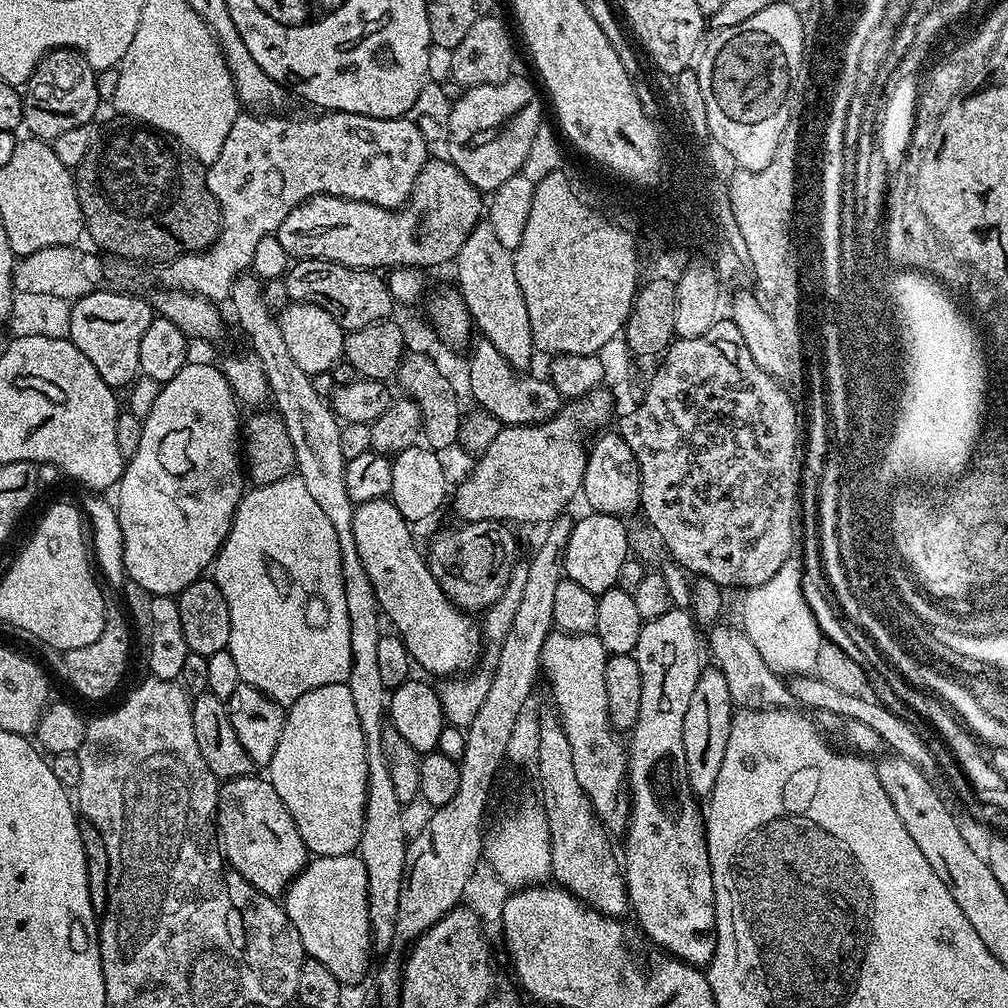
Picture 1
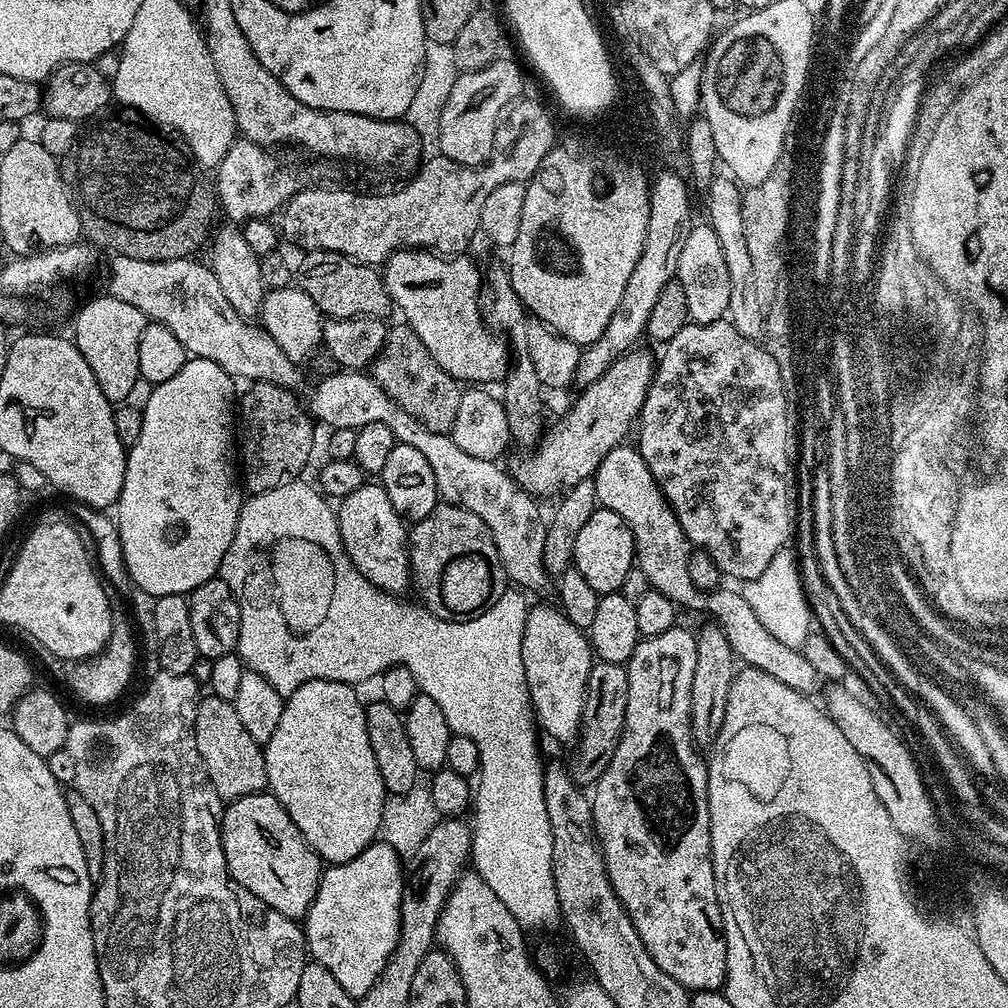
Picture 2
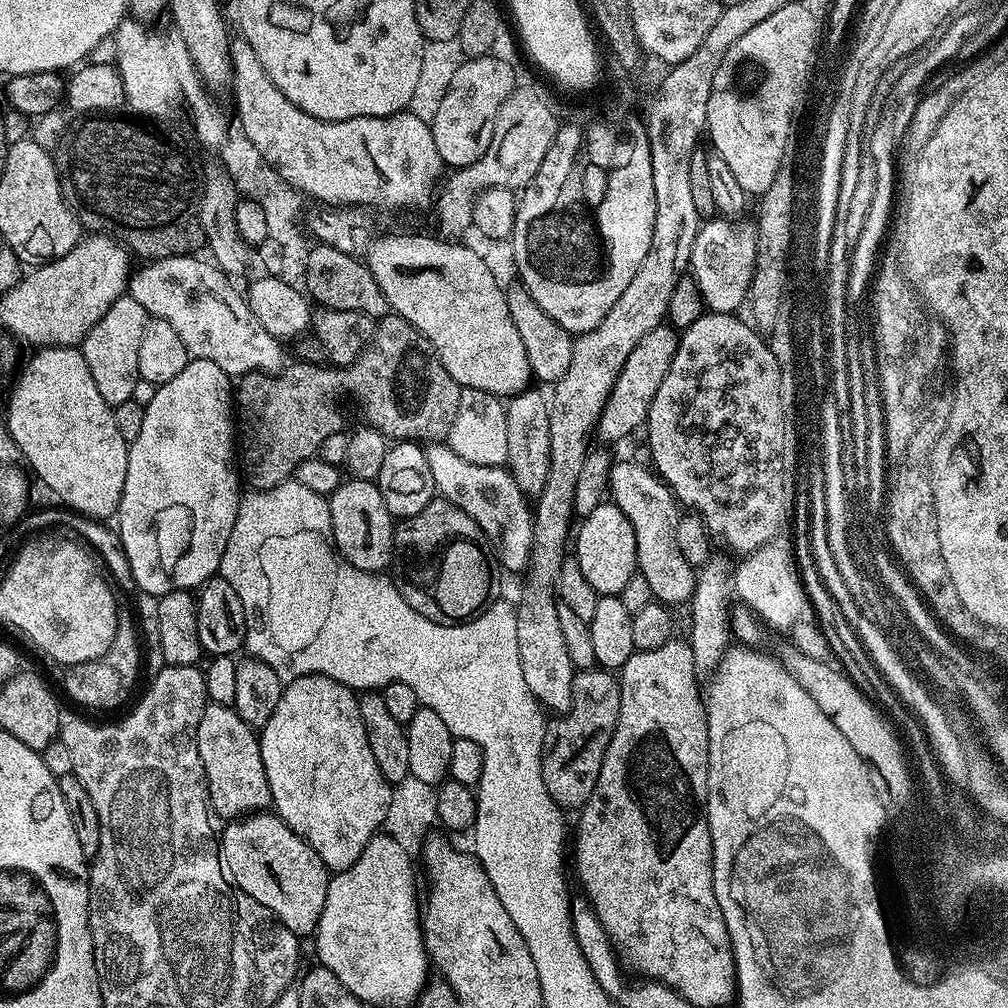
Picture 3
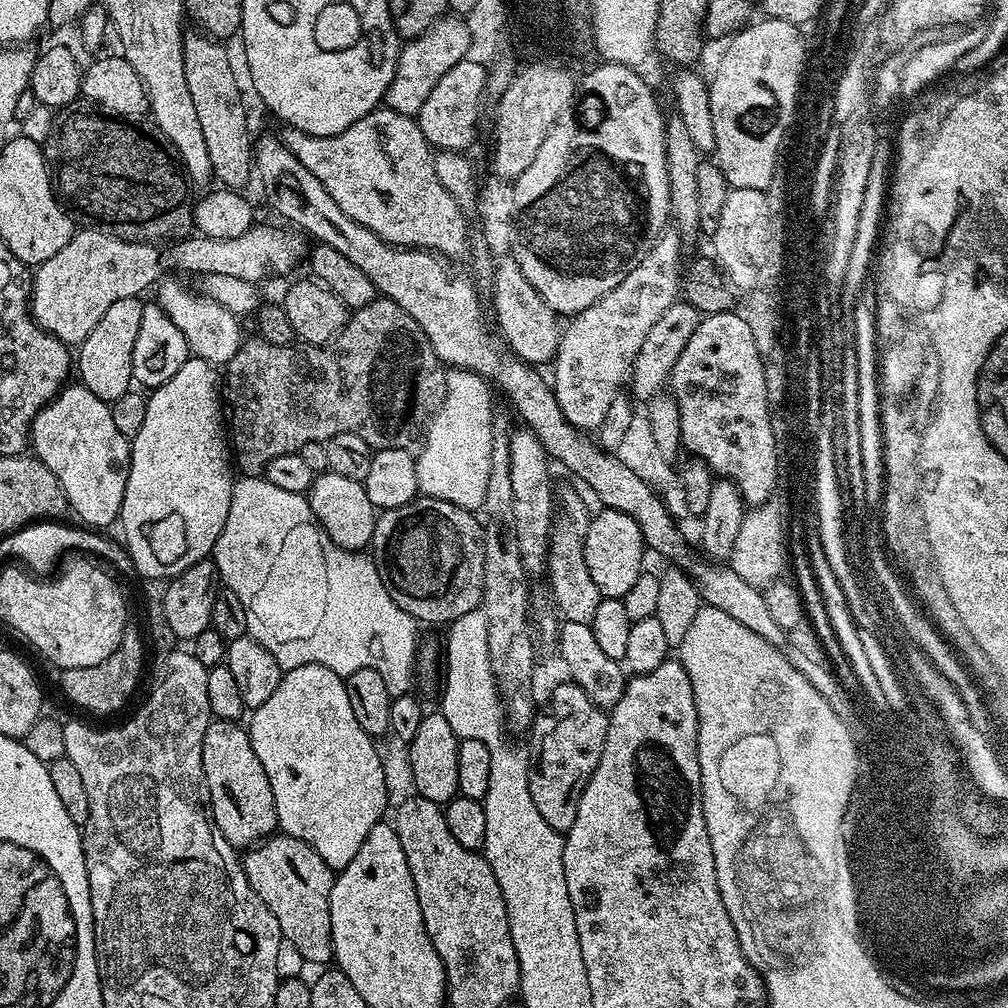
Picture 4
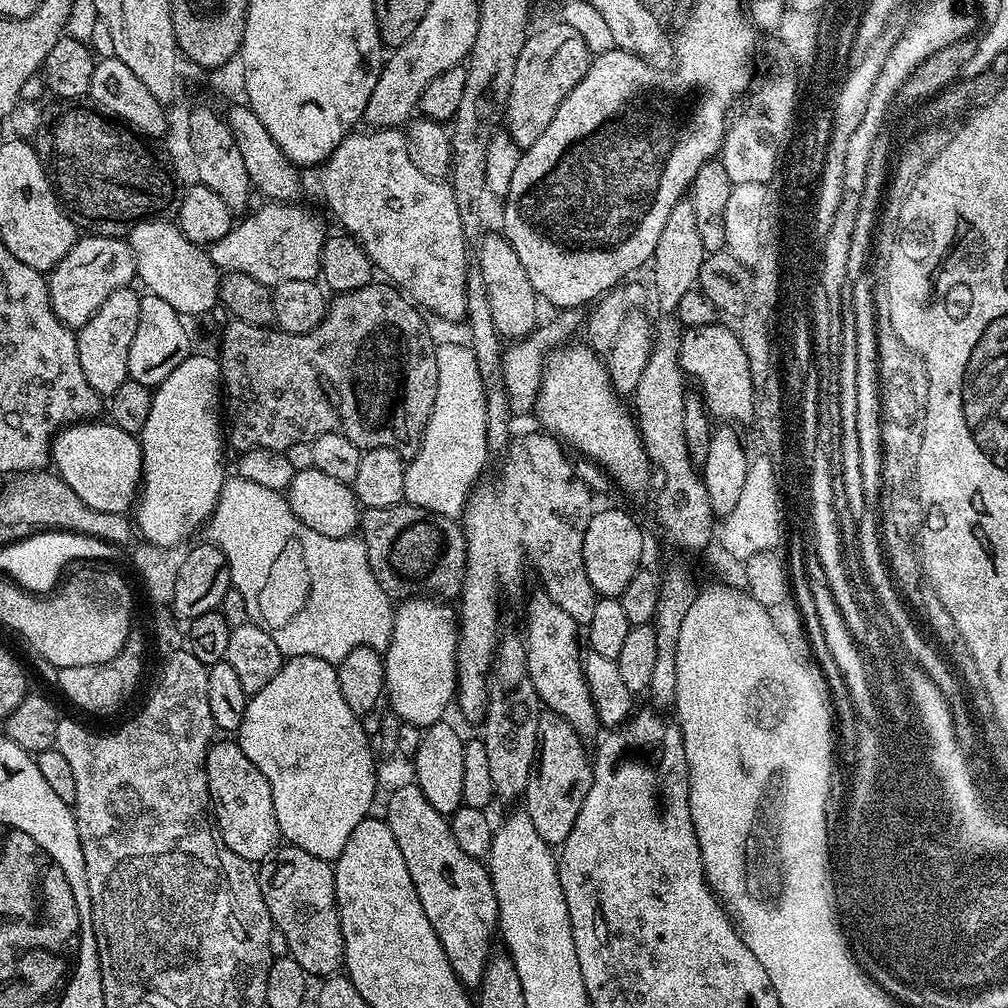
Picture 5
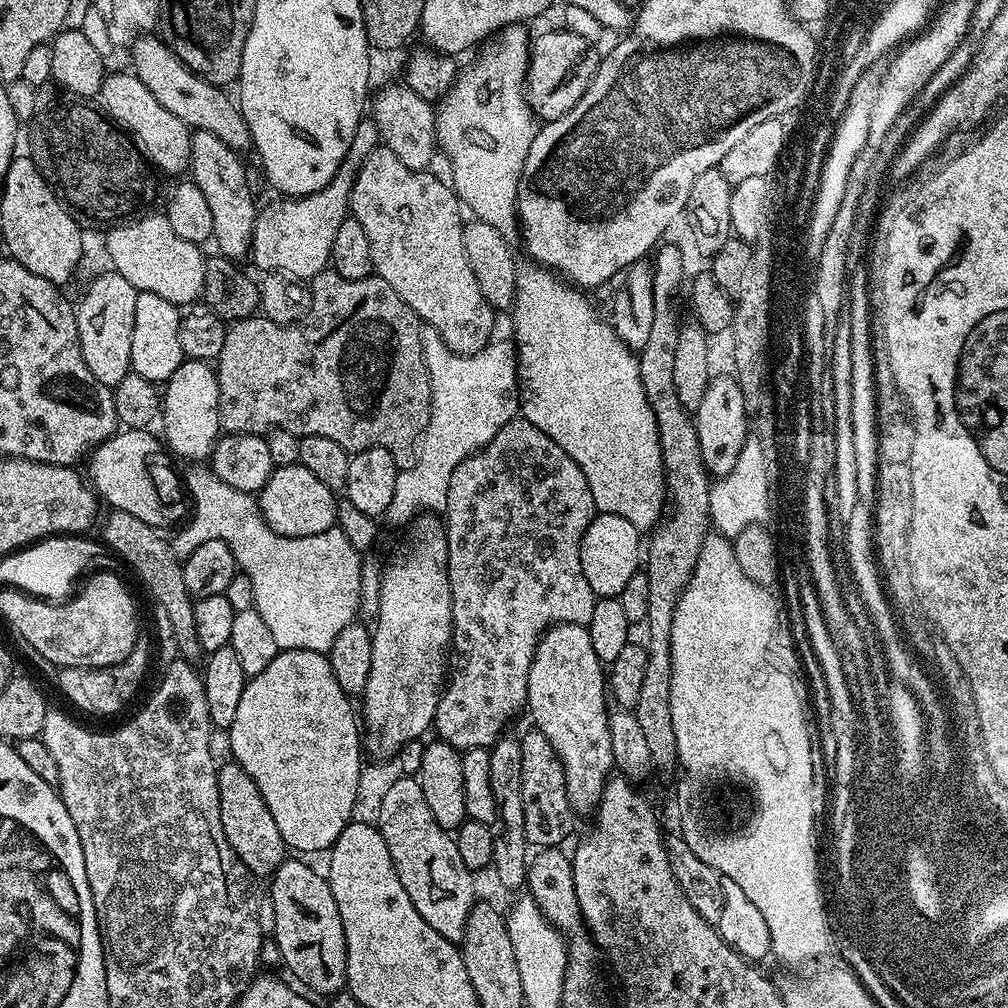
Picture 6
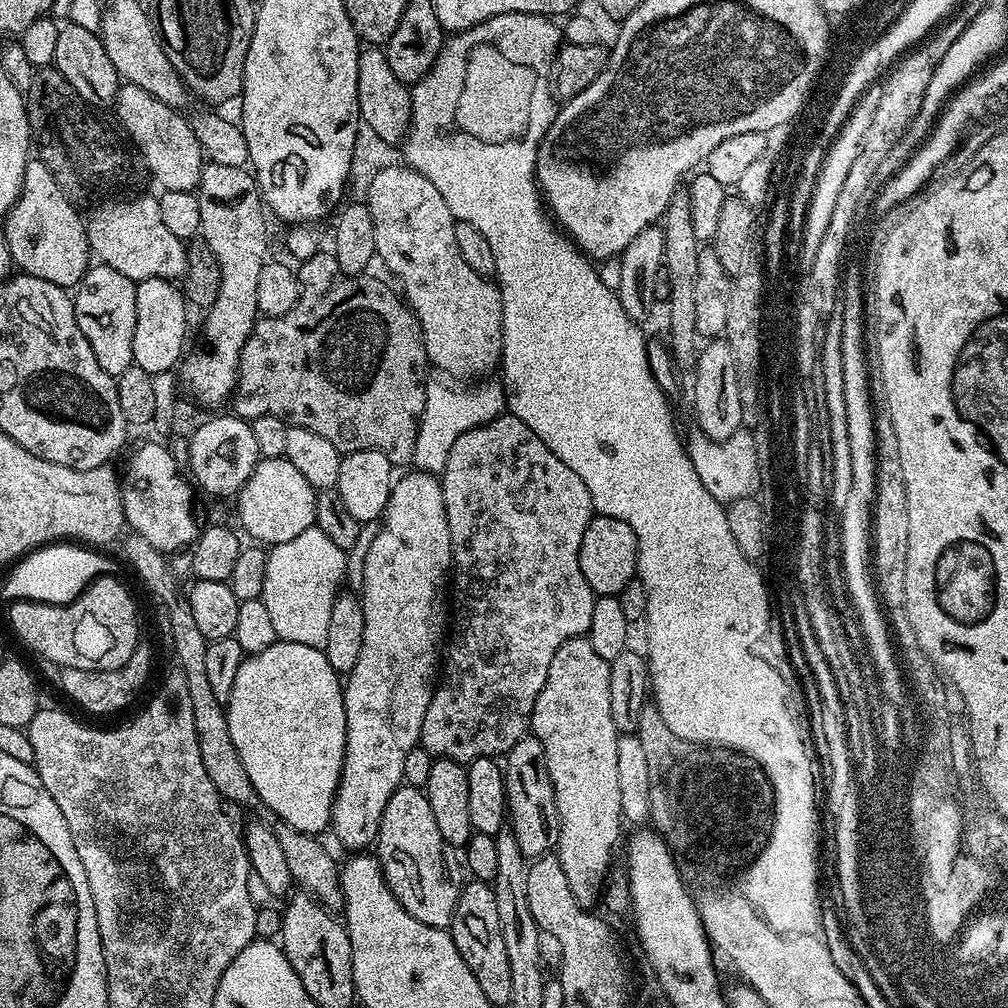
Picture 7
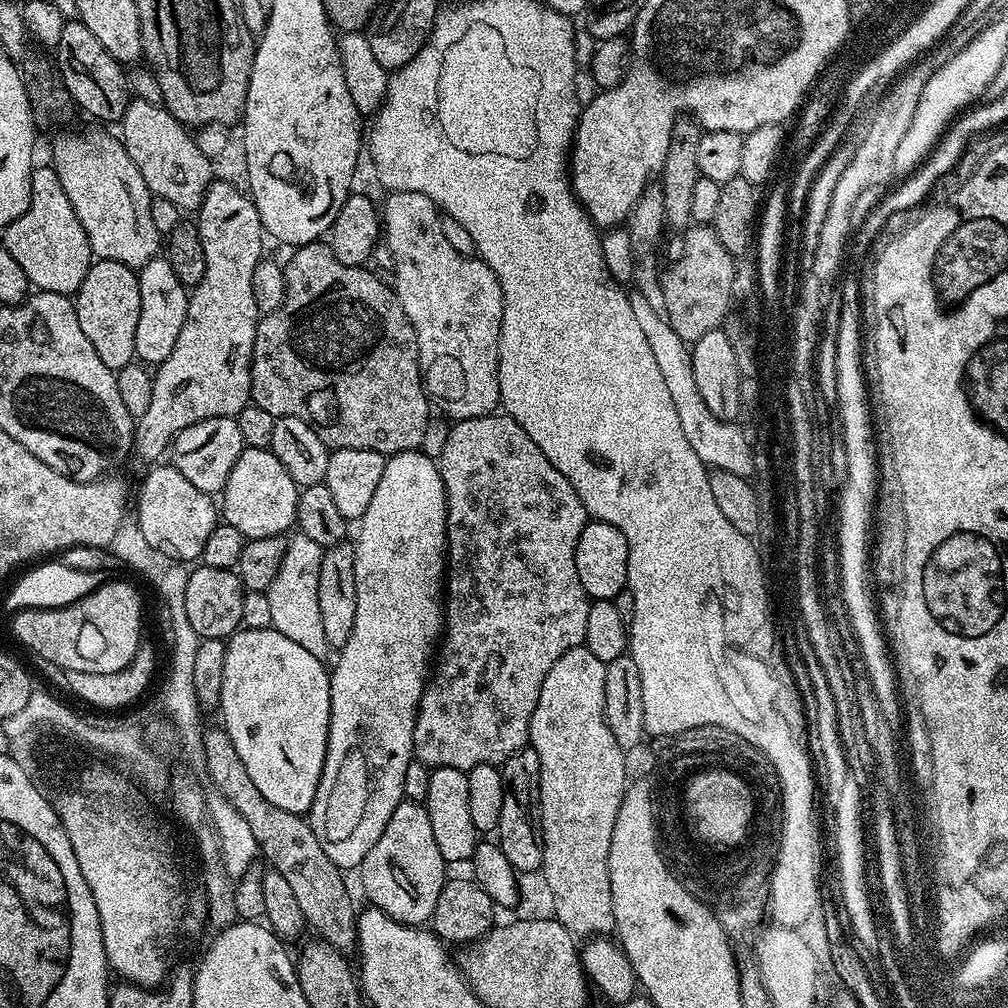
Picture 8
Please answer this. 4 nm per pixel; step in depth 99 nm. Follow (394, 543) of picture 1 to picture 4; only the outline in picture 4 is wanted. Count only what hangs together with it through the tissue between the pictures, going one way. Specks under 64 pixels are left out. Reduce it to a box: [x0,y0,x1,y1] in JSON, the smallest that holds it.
[306,472,378,552]

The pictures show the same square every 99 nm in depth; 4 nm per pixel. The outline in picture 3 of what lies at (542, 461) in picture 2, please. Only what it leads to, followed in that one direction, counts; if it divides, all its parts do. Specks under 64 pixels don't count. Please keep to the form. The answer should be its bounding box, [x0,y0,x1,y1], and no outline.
[598,326,680,440]

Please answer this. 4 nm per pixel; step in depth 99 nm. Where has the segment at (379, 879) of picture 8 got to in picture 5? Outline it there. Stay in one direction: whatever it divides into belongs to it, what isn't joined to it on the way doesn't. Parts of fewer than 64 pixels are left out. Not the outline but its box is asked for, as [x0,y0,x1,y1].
[386,782,500,986]

